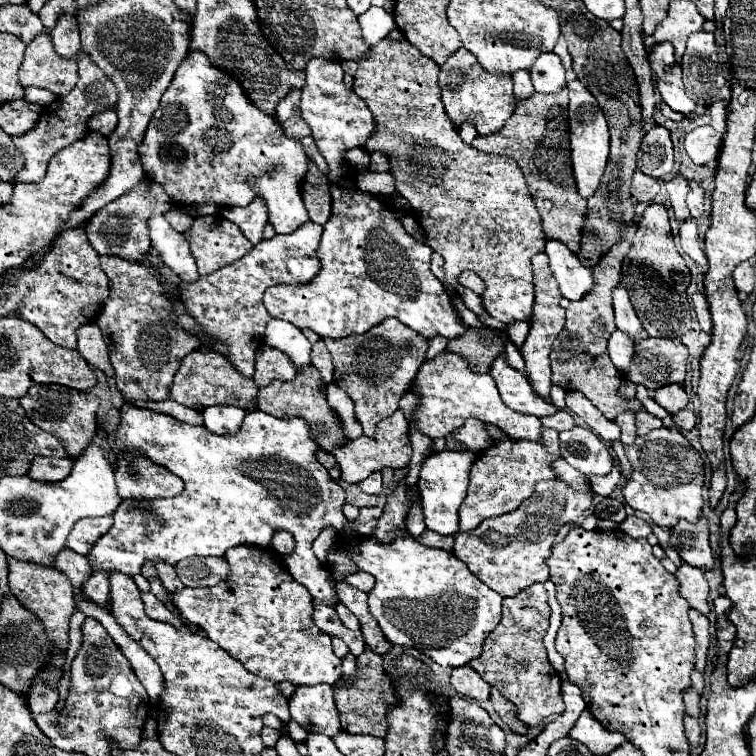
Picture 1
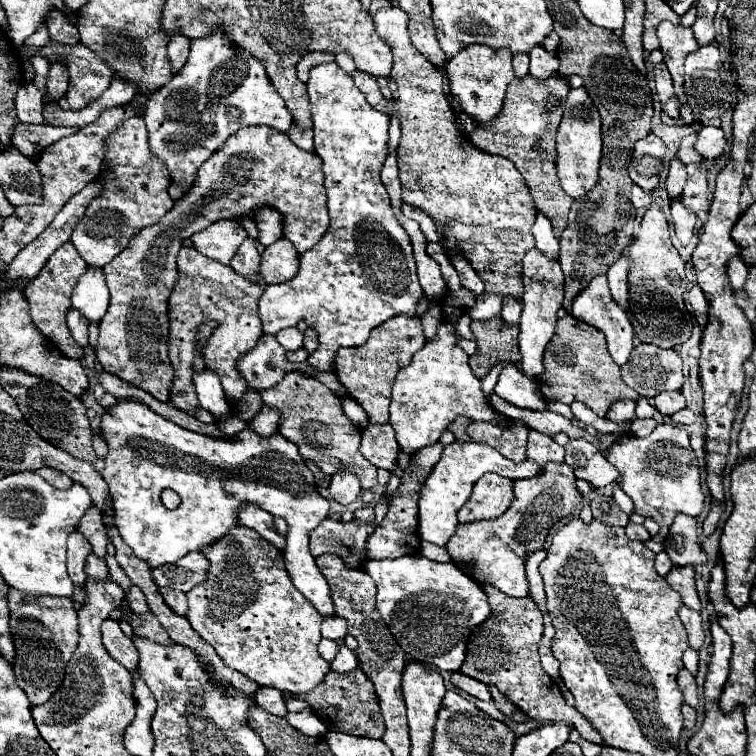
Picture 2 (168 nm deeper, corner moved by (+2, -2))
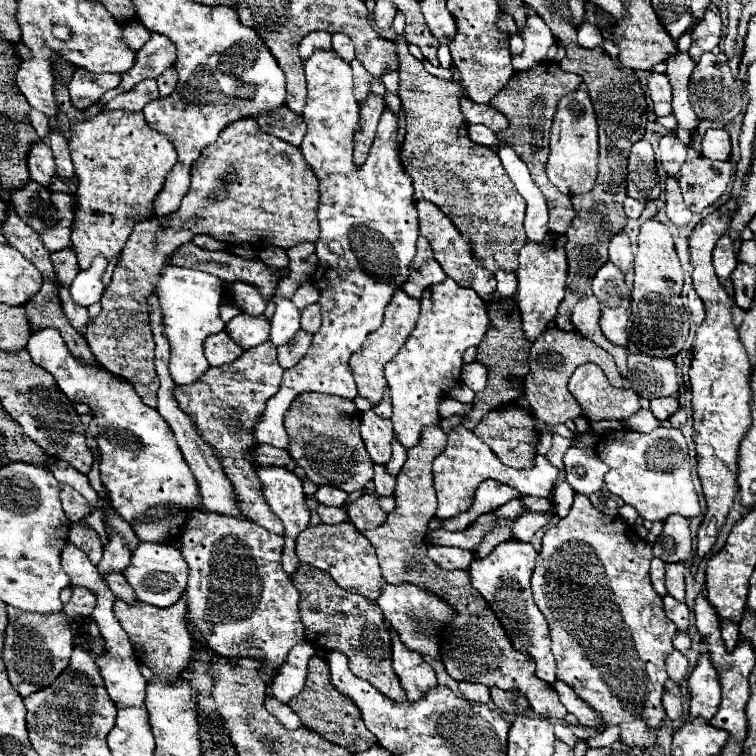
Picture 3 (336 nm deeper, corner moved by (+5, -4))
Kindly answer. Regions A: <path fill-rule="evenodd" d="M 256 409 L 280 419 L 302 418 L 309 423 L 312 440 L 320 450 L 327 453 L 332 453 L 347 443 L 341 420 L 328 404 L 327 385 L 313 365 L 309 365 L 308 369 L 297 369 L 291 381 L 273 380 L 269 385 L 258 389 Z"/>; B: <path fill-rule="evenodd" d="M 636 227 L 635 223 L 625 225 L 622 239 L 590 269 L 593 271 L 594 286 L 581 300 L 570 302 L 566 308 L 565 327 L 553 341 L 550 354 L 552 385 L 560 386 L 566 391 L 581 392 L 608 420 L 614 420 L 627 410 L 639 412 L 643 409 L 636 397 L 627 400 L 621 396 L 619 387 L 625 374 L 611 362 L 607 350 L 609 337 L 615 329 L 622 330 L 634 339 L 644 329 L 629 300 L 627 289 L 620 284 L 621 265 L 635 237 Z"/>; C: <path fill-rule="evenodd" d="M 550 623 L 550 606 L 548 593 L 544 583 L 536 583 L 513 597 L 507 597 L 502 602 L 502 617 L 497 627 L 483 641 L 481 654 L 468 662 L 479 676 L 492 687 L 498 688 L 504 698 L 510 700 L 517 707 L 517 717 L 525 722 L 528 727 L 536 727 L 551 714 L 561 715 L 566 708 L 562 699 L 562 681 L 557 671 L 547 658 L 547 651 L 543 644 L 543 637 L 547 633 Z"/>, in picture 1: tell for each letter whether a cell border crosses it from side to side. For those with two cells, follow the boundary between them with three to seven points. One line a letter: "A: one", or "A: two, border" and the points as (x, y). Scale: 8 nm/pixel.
A: one
B: two, border (619, 282), (611, 293), (616, 328)
C: one

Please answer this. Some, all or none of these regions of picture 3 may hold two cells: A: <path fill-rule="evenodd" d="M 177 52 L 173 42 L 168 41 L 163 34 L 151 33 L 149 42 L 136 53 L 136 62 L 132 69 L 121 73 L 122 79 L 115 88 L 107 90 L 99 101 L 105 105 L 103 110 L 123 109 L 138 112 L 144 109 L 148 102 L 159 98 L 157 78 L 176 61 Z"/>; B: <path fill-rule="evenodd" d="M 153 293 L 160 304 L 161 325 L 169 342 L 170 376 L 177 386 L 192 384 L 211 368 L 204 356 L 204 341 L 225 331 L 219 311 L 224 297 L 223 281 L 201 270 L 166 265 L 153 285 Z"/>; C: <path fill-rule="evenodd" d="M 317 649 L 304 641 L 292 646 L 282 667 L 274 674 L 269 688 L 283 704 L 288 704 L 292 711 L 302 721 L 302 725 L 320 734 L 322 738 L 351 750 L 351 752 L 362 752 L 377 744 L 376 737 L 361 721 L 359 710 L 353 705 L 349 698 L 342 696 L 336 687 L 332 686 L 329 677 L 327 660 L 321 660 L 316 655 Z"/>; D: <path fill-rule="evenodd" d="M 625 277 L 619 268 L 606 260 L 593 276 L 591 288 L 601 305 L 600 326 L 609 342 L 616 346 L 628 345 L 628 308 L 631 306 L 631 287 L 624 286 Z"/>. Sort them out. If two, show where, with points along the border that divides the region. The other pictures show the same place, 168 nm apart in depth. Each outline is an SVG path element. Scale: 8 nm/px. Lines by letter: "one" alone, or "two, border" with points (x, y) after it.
A: two, border (156, 79), (146, 78), (139, 81), (126, 91), (116, 95), (105, 105)
B: one
C: two, border (315, 655), (308, 661), (303, 687), (288, 703)
D: one

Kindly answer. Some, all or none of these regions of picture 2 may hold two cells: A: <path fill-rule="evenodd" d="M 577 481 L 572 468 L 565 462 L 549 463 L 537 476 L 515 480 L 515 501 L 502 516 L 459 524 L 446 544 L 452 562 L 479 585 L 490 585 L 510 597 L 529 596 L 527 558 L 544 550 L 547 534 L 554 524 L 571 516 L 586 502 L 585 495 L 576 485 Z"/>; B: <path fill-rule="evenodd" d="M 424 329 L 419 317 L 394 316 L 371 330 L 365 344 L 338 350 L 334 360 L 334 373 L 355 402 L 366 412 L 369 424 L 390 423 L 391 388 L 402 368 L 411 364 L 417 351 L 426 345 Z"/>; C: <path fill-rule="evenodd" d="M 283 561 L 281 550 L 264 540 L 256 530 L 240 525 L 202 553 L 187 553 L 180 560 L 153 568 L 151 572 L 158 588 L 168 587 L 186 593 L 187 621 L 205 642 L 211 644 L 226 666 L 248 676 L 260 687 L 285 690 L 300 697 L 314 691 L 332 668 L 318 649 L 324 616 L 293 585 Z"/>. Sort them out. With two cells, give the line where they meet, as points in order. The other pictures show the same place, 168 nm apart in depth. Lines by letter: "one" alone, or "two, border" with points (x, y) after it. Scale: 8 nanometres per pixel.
A: one
B: one
C: two, border (202, 554), (205, 554), (209, 559), (210, 566), (207, 577), (186, 593)

